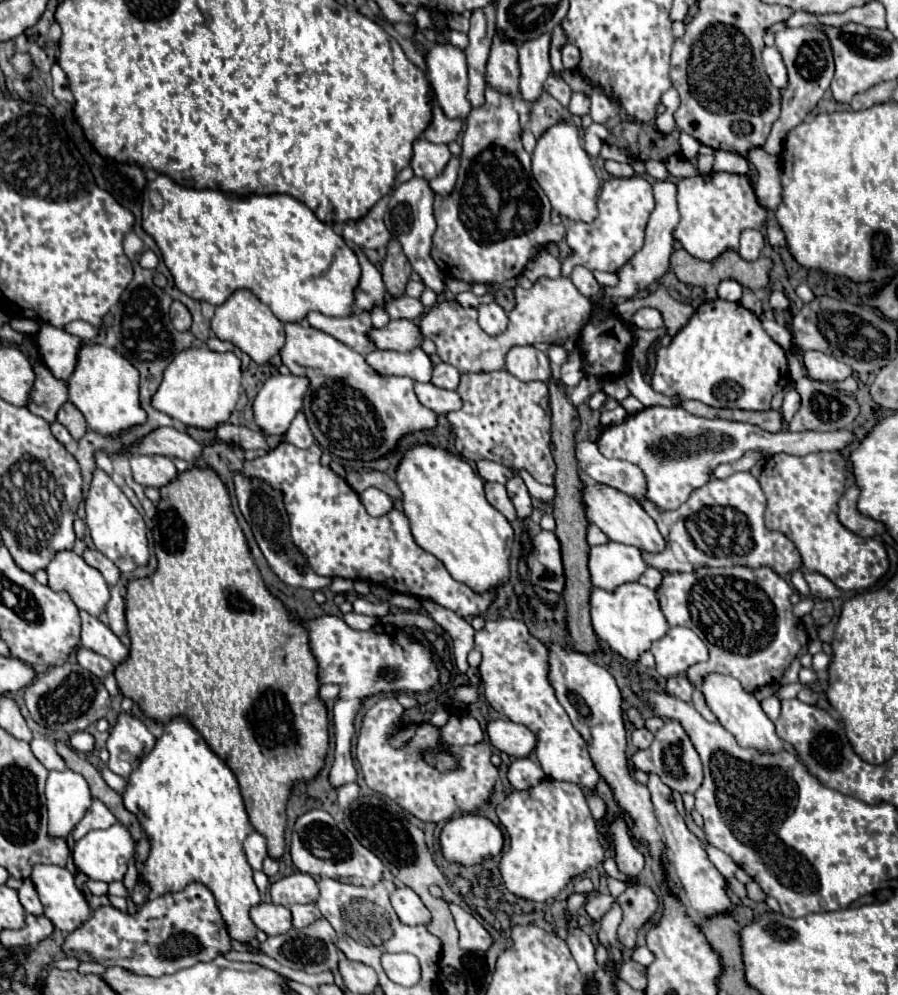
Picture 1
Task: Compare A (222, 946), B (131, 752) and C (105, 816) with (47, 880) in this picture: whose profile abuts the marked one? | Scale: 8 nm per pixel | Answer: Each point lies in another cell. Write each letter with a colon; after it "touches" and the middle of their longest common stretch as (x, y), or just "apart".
A: touches (80, 924)
B: apart
C: apart

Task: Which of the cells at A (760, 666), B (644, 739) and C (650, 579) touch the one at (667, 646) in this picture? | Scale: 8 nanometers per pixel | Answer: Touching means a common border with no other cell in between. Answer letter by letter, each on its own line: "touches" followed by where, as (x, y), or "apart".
A: touches (700, 639)
B: apart
C: apart

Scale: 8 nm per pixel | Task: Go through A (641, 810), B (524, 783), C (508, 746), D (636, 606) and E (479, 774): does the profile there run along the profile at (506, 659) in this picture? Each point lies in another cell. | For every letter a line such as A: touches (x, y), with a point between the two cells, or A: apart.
A: touches (568, 715)
B: touches (540, 766)
C: touches (526, 727)
D: apart
E: apart

